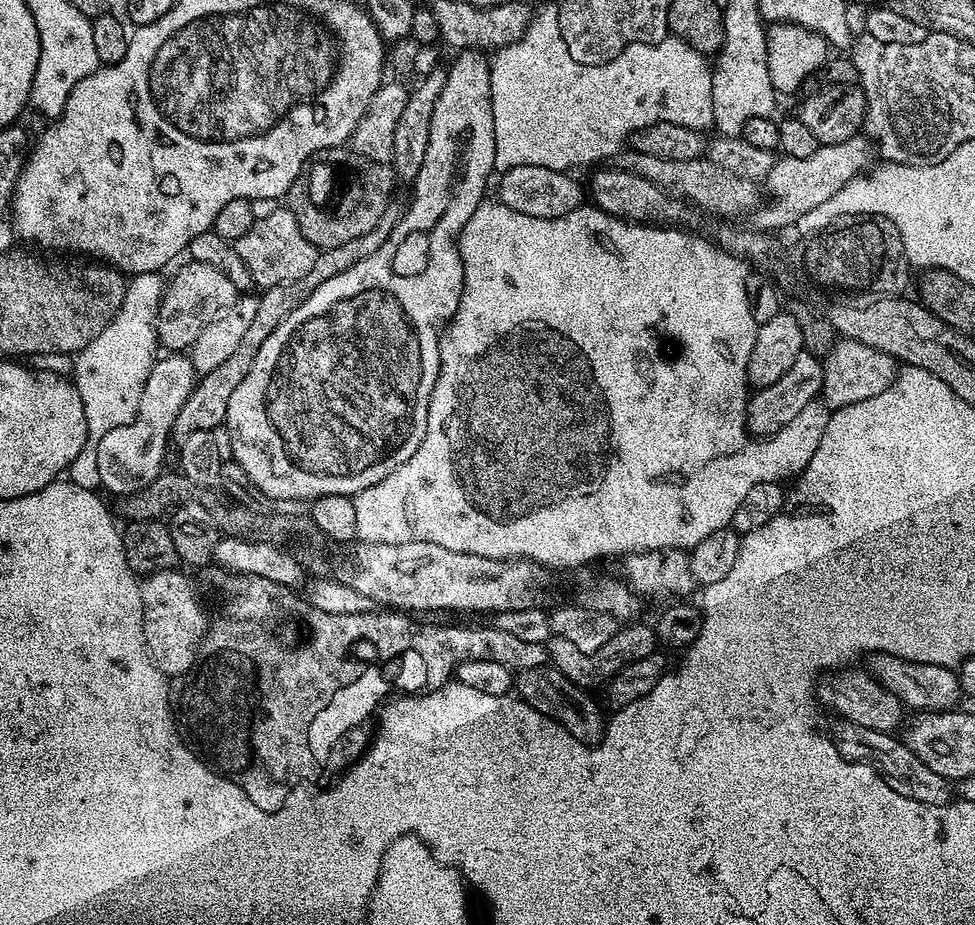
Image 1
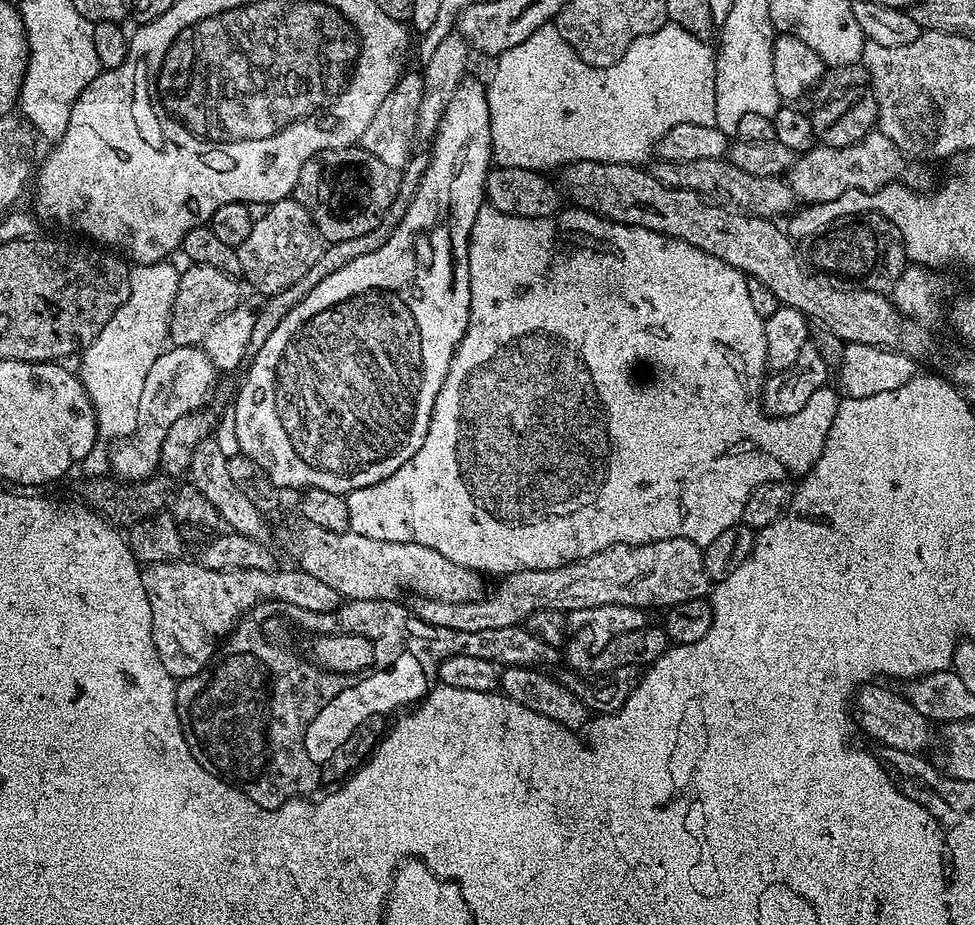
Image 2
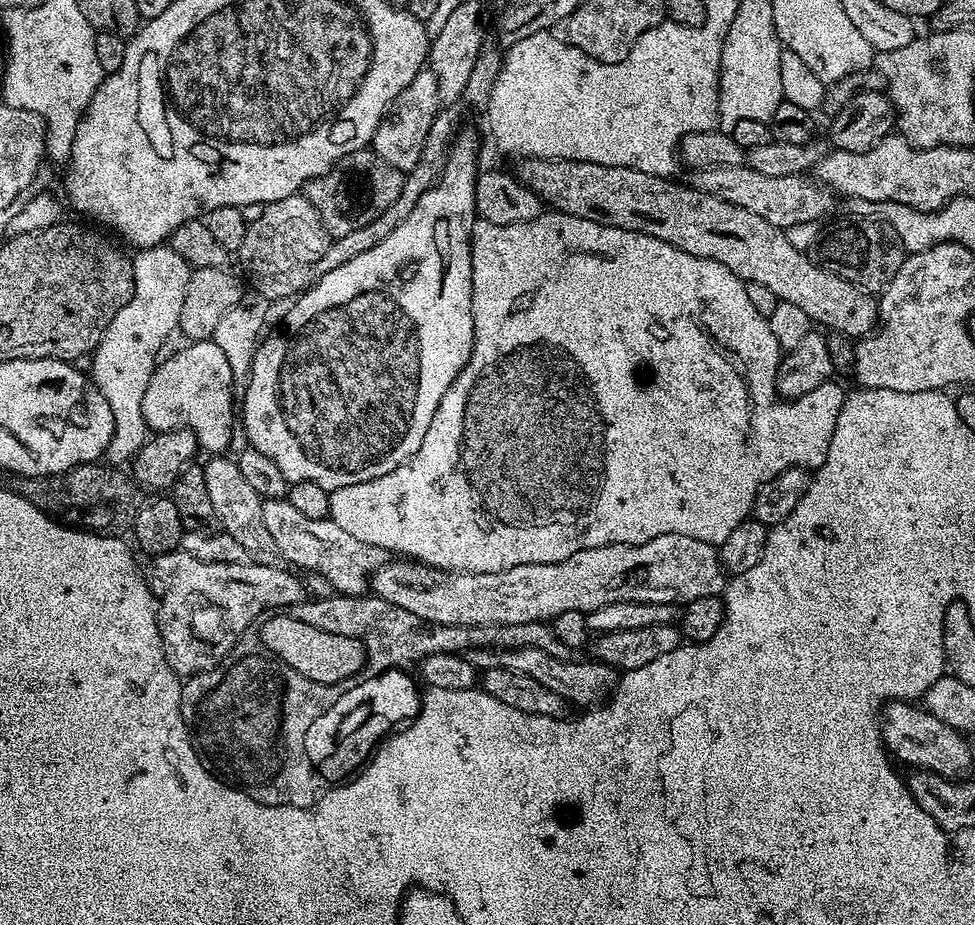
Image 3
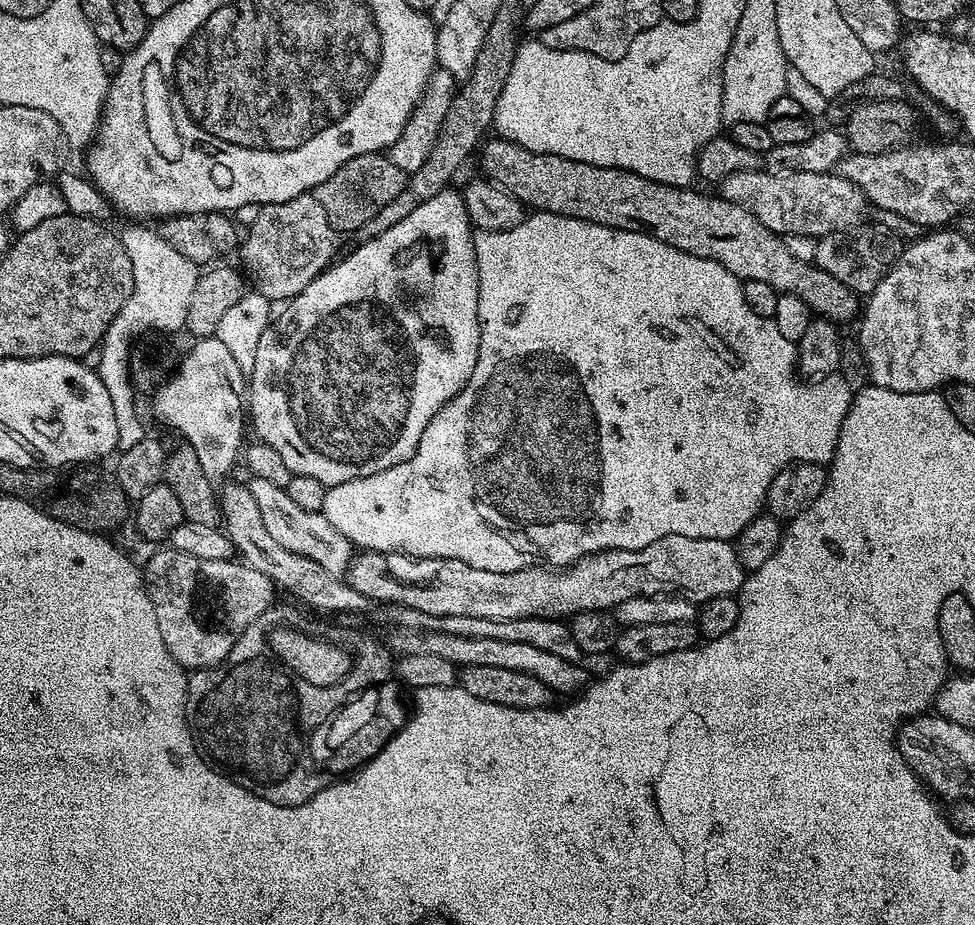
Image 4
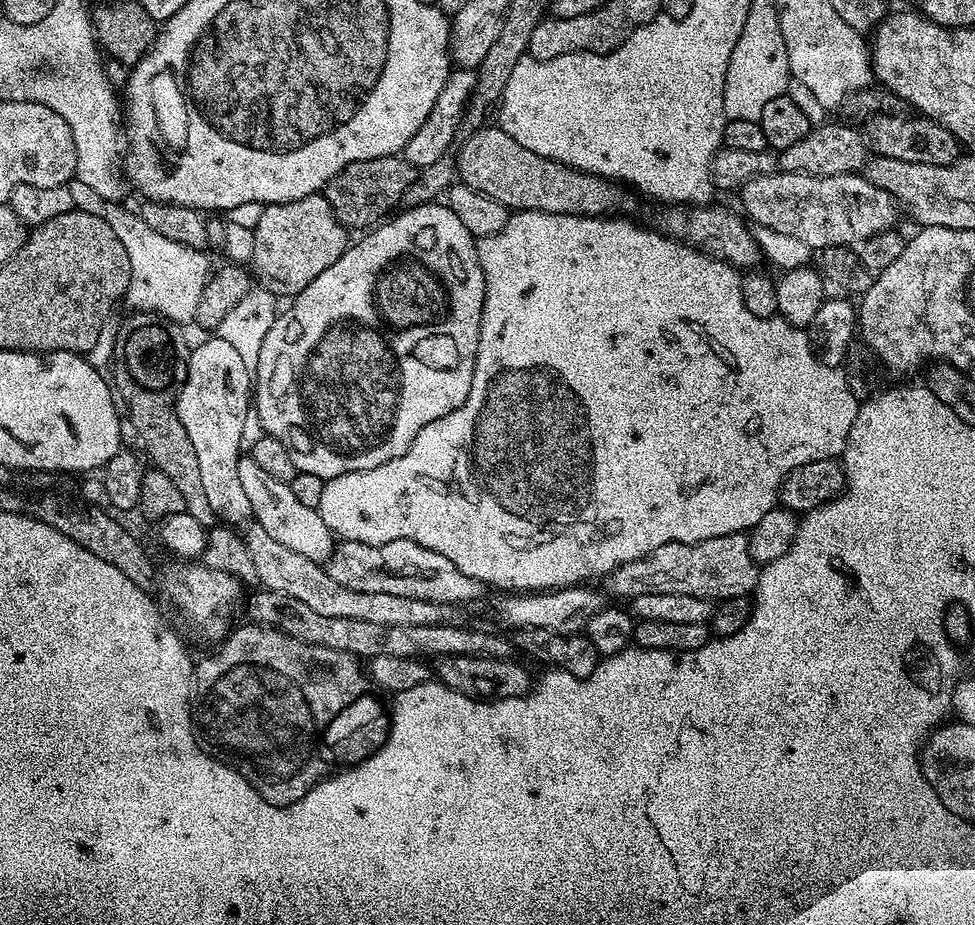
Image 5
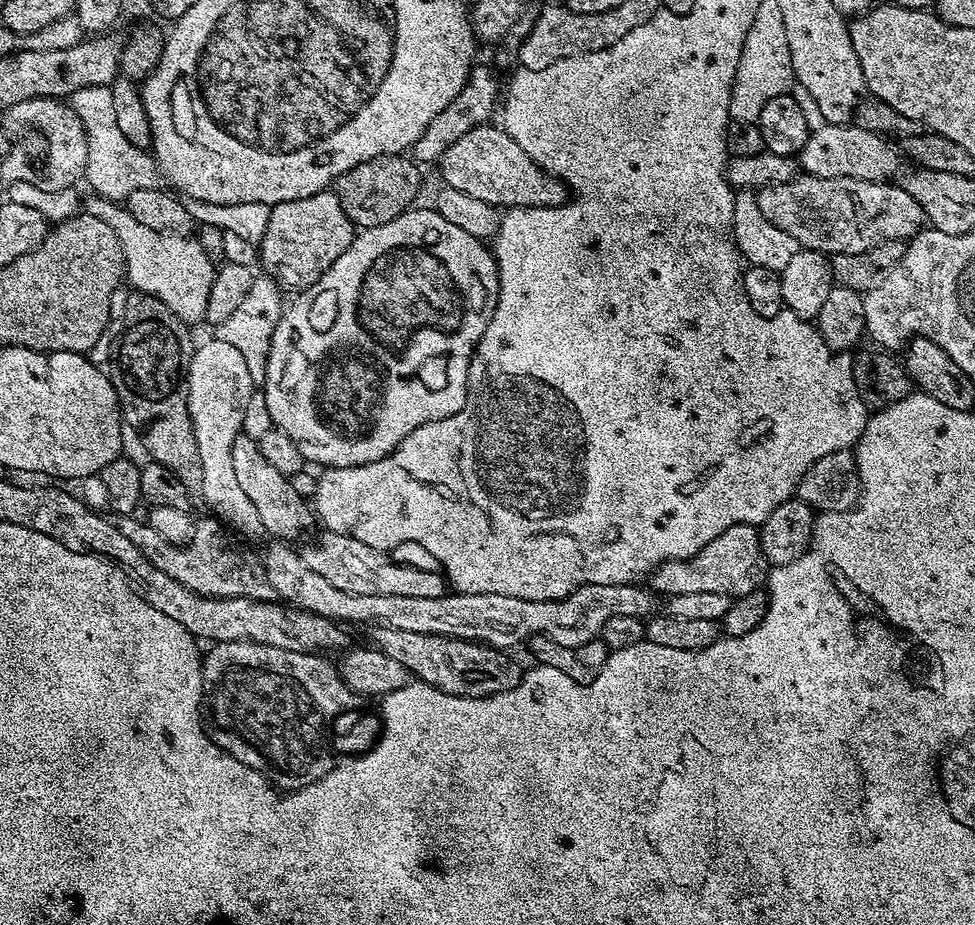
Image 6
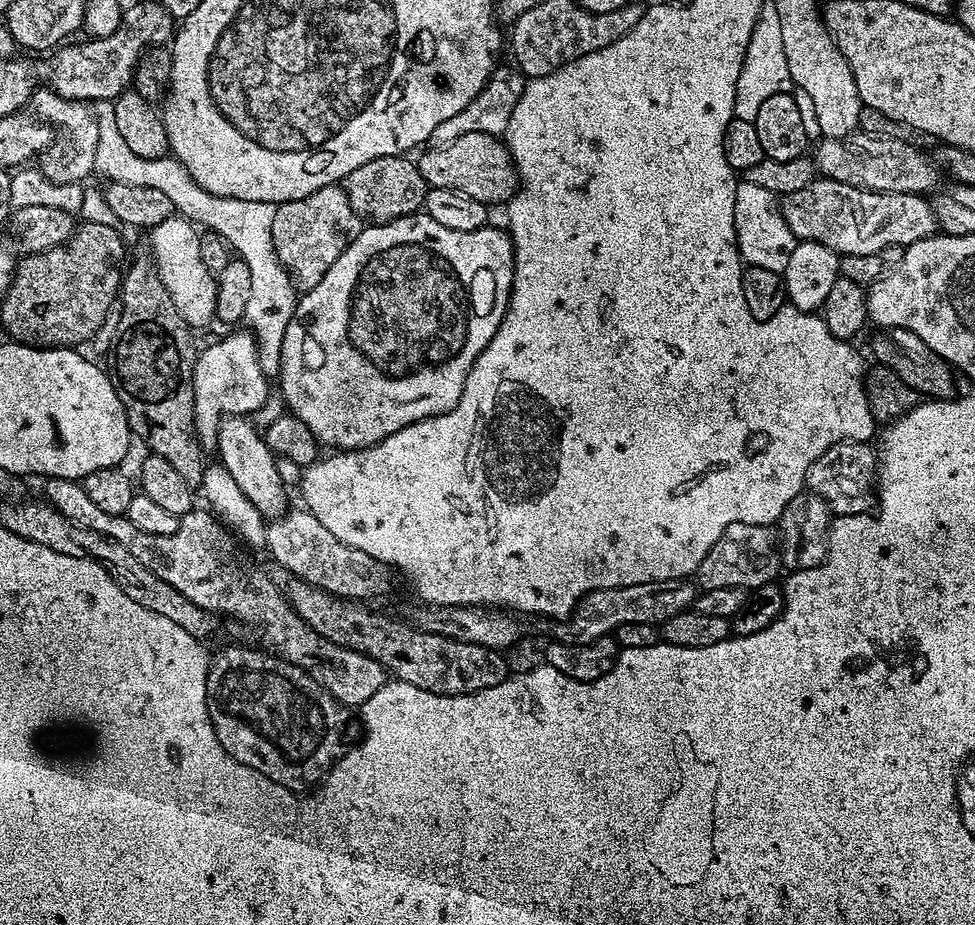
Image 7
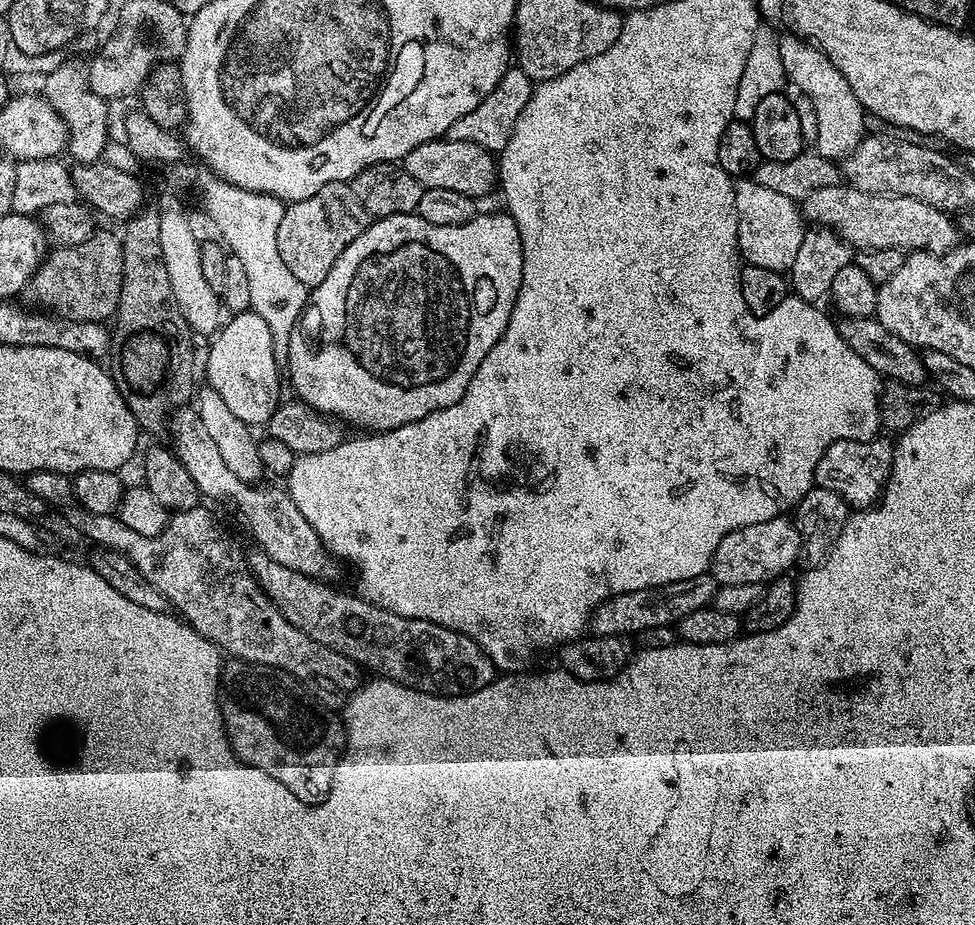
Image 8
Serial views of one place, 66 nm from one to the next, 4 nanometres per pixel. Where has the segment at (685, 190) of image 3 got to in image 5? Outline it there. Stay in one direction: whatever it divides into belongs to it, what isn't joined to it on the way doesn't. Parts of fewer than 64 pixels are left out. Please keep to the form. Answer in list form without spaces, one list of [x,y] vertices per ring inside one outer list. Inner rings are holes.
[[[481,126],[465,135],[460,153],[455,153],[459,183],[478,190],[510,210],[549,212],[563,216],[602,216],[624,214],[632,204],[633,193],[619,183],[604,180],[589,172],[580,172],[550,158],[526,150],[498,126]],[[716,202],[709,203],[707,206],[689,207],[692,208],[689,212],[679,212],[676,209],[679,207],[676,206],[669,208],[672,209],[660,216],[658,228],[663,235],[670,236],[682,244],[689,244],[691,248],[698,248],[718,260],[725,260],[737,270],[752,270],[759,265],[756,263],[761,262],[762,255],[753,236],[753,229],[749,227],[739,211],[736,213],[728,208],[719,208]]]

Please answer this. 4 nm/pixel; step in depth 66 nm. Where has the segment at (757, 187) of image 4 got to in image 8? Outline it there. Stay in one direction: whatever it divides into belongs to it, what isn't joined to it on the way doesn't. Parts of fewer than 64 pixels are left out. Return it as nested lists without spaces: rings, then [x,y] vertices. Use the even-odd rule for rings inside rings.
[[[844,182],[814,190],[814,194],[802,201],[802,216],[809,225],[831,228],[856,250],[902,248],[939,254],[949,252],[958,243],[958,228],[949,213],[941,212],[926,202],[918,202],[918,198],[875,196]]]

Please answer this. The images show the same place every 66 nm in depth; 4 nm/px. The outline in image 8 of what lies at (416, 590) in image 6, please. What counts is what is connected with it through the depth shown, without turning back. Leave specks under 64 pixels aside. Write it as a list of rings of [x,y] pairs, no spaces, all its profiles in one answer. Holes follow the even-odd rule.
[[[177,407],[167,418],[166,430],[172,434],[171,445],[182,466],[190,470],[190,478],[194,478],[201,497],[229,500],[240,511],[240,516],[244,519],[245,526],[252,531],[253,538],[260,543],[257,544],[259,551],[270,554],[274,562],[282,562],[282,566],[290,570],[298,570],[298,574],[328,578],[335,570],[337,561],[324,547],[322,538],[314,530],[314,526],[310,526],[310,522],[302,518],[298,506],[294,506],[287,491],[283,487],[260,488],[259,483],[247,484],[242,478],[238,478],[234,470],[226,466],[214,438],[206,434],[206,426],[202,426],[202,418],[195,407]]]

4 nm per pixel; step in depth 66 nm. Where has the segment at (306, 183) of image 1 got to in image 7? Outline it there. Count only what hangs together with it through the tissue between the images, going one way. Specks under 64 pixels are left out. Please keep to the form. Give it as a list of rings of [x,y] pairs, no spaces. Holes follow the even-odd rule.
[[[407,155],[370,158],[370,162],[362,162],[358,170],[346,174],[342,187],[346,198],[350,198],[350,210],[354,210],[365,225],[385,224],[403,216],[417,215],[423,209],[429,187],[416,163],[408,159]]]

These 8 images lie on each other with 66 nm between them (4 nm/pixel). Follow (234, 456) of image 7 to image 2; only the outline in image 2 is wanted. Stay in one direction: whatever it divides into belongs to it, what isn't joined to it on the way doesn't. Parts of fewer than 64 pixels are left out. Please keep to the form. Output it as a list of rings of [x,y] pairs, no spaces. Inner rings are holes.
[[[293,514],[289,520],[280,524],[280,529],[275,529],[274,536],[280,539],[284,552],[289,556],[291,563],[306,574],[314,574],[314,578],[326,582],[326,586],[338,590],[338,594],[345,601],[350,600],[391,600],[399,597],[399,592],[413,592],[413,597],[426,600],[441,600],[442,602],[470,602],[478,600],[486,591],[485,577],[473,568],[458,566],[448,558],[442,558],[436,550],[428,546],[412,542],[382,542],[378,538],[362,538],[362,534],[352,531],[335,532],[322,530],[315,522],[305,520],[299,514]]]

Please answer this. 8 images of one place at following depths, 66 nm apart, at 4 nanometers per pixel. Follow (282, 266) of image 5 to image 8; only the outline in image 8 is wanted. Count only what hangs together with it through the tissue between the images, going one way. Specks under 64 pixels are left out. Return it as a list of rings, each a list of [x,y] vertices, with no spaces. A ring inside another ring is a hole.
[[[339,180],[322,186],[310,198],[291,201],[282,214],[282,222],[278,222],[278,254],[282,254],[282,262],[290,269],[290,274],[298,278],[308,289],[317,288],[330,274],[330,266],[338,262],[338,254],[358,238],[368,227],[370,217],[367,210],[358,202],[351,183]]]

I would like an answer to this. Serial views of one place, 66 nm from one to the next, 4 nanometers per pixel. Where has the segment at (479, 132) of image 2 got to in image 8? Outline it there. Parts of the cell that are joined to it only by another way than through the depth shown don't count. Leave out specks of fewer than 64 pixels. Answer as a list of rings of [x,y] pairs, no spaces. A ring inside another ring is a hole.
[[[507,211],[478,214],[468,224],[458,226],[434,226],[422,217],[403,212],[397,216],[382,216],[373,219],[342,254],[338,254],[338,262],[330,266],[330,274],[322,278],[317,288],[311,289],[308,303],[305,304],[298,322],[294,326],[294,334],[290,334],[286,376],[292,379],[292,388],[299,399],[317,412],[345,425],[353,424],[356,430],[367,430],[372,434],[383,434],[398,426],[406,426],[410,422],[418,422],[431,412],[449,408],[457,404],[466,394],[470,386],[470,378],[482,366],[482,358],[490,354],[490,350],[502,338],[506,326],[510,322],[510,314],[514,310],[514,302],[518,298],[518,290],[522,286],[522,238],[518,234],[518,226]]]

